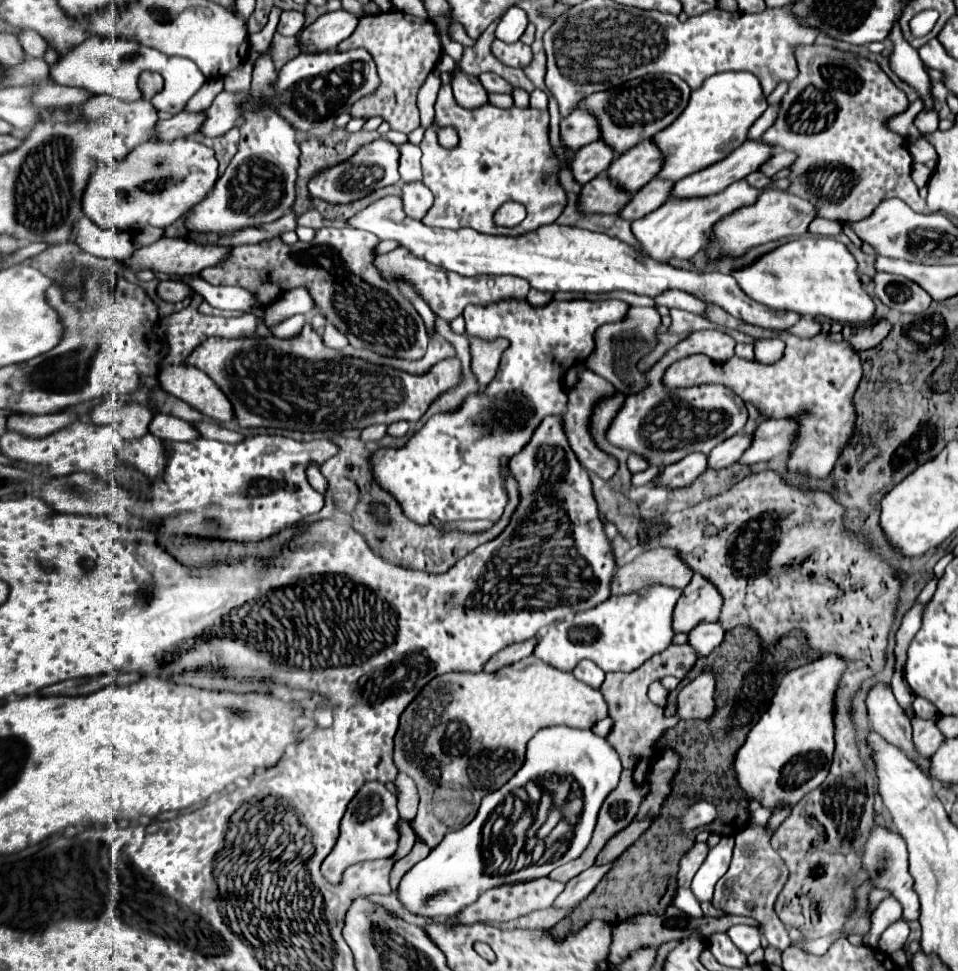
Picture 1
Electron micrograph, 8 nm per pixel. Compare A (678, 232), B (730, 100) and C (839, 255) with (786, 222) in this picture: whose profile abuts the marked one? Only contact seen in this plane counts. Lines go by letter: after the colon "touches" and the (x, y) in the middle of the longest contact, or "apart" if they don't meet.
A: touches (732, 213)
B: apart
C: touches (799, 236)

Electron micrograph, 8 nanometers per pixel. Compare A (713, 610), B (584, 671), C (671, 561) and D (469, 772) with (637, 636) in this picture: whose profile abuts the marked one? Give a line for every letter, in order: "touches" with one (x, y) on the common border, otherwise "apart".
A: touches (673, 611)
B: touches (591, 661)
C: touches (646, 587)
D: touches (550, 664)

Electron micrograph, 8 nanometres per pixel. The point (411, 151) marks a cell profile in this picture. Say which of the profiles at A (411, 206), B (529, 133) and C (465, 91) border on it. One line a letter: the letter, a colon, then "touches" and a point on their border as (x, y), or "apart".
A: touches (412, 181)
B: touches (420, 162)
C: apart

